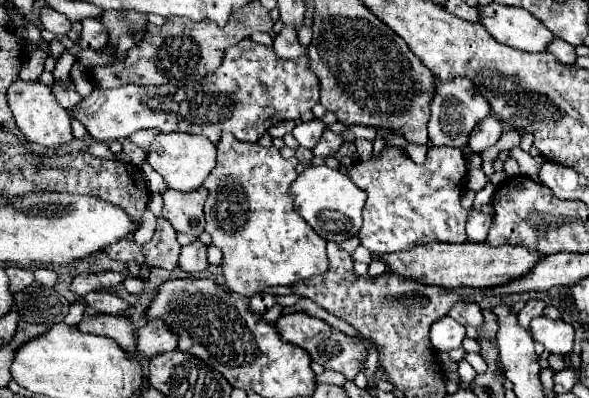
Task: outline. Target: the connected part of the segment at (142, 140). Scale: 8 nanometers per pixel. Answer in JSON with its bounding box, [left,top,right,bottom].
[130,129,160,153]

